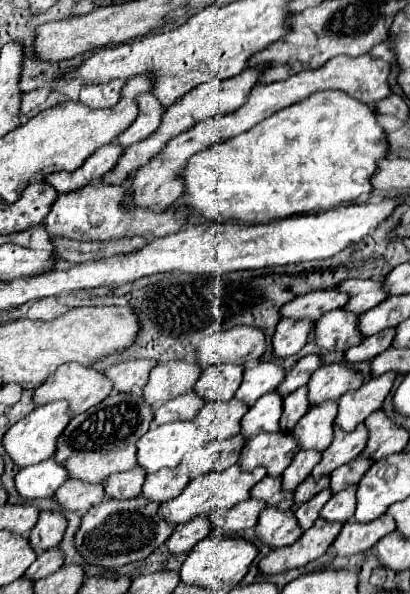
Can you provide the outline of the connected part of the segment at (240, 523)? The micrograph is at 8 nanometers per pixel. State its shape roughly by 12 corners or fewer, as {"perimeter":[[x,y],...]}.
{"perimeter":[[244,500],[222,514],[220,534],[252,528],[264,502]]}

